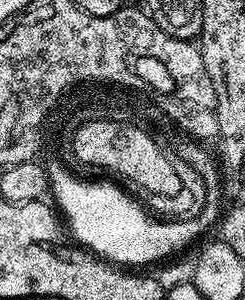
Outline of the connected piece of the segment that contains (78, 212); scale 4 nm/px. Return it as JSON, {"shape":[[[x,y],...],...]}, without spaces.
{"shape":[[[170,118],[153,119],[152,133],[160,149],[172,150],[174,157],[202,180],[204,192],[209,199],[204,201],[205,209],[198,216],[191,217],[190,220],[154,218],[134,197],[133,201],[123,189],[116,188],[113,184],[96,184],[93,180],[80,180],[75,173],[68,172],[64,168],[61,160],[49,160],[47,164],[51,196],[52,199],[57,199],[56,207],[60,215],[67,221],[67,228],[71,236],[71,231],[73,231],[72,239],[78,245],[88,249],[90,253],[121,266],[149,264],[152,260],[162,259],[161,261],[164,261],[172,257],[177,254],[172,254],[172,252],[187,247],[196,236],[203,235],[212,226],[213,219],[215,219],[215,224],[219,216],[219,208],[217,212],[217,204],[212,200],[212,196],[222,191],[223,177],[214,153],[212,156],[204,148],[204,143],[184,138]]]}

